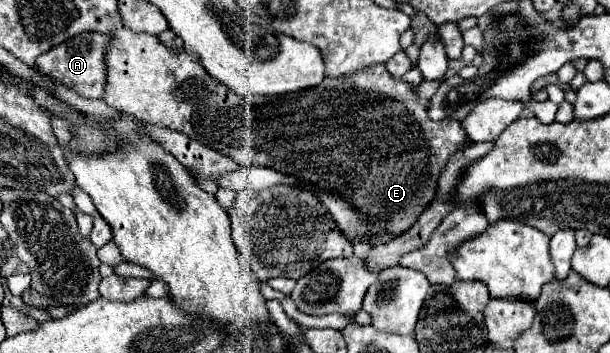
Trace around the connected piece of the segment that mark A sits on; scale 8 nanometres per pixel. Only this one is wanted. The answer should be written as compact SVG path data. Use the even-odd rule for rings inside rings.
M80 34L70 38L68 42L58 44L56 48L44 52L36 58L36 68L42 74L52 76L54 80L66 84L68 88L76 90L84 98L102 98L104 94L104 50L106 50L108 34Z

